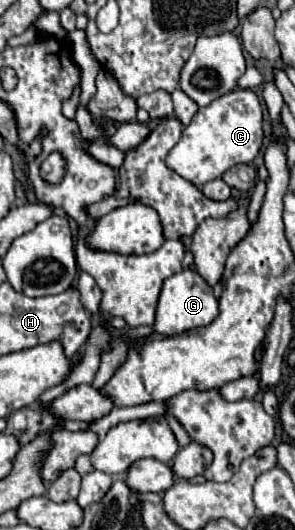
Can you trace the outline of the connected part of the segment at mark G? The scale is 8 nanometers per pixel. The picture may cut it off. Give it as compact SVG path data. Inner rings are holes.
M182 269L180 273L168 277L162 285L154 331L160 335L180 335L188 329L212 323L216 315L218 315L218 299L214 297L212 287L194 269Z

